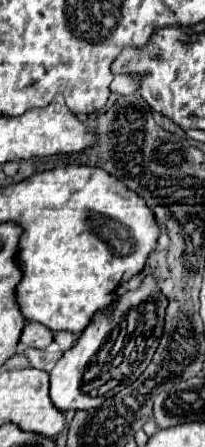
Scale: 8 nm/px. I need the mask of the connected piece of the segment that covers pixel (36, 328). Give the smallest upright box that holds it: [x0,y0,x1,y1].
[21,322,53,348]

